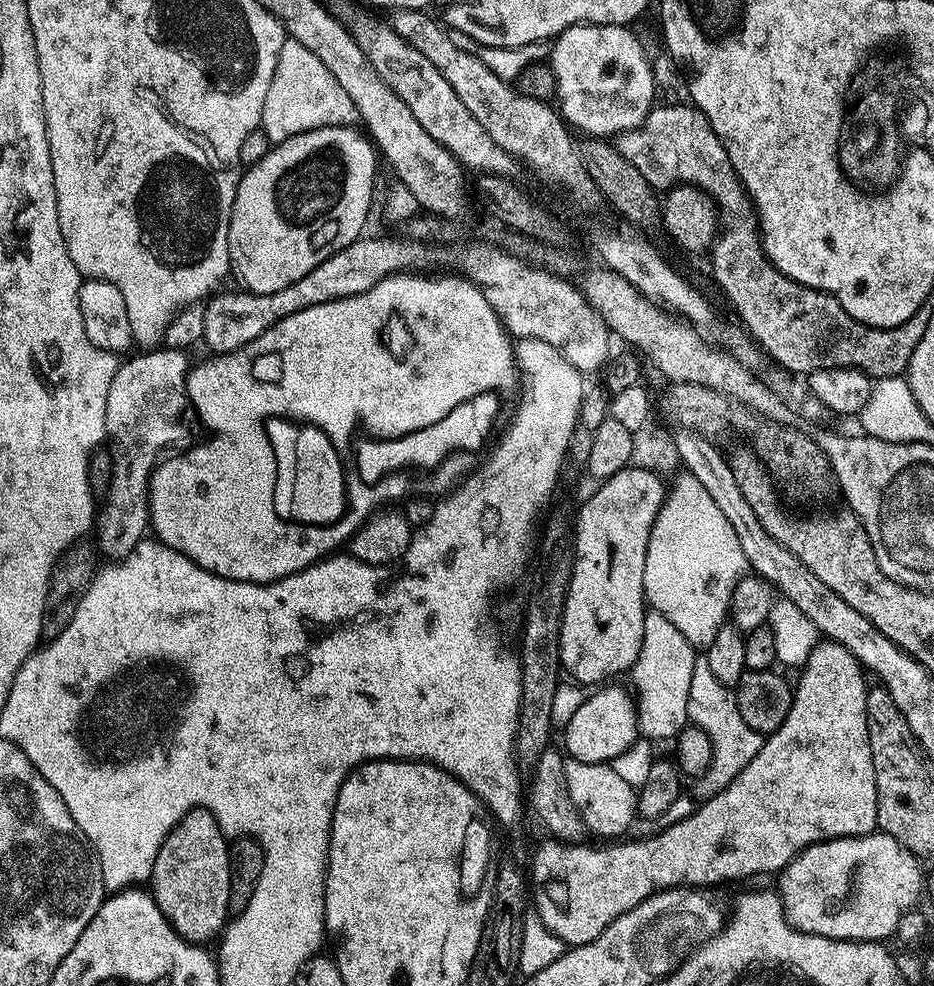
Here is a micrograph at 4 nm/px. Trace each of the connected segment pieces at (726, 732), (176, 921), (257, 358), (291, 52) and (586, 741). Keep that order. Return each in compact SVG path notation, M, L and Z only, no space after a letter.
M706 666L697 667L691 679L688 718L695 727L705 732L712 743L712 757L708 768L702 776L691 781L691 795L697 801L703 802L714 798L714 794L726 790L726 786L730 786L730 782L738 778L738 774L764 745L765 737L750 730L750 726L742 722L742 714L738 710L733 689L721 686L718 678L714 678L714 674L710 674Z
M192 808L172 828L172 833L162 842L150 879L150 895L178 935L193 944L203 945L204 940L219 937L226 921L227 899L230 895L231 862L228 857L229 841L218 826L214 814L205 808Z
M416 274L387 276L378 286L357 296L298 310L298 314L282 318L258 334L258 338L246 342L246 346L233 352L209 355L209 360L201 364L193 363L189 367L187 399L220 435L220 444L200 444L181 456L161 459L153 468L152 478L148 482L148 511L151 531L161 544L168 544L175 552L189 556L197 566L216 576L251 584L273 584L304 568L311 568L335 553L343 540L343 544L351 541L362 523L385 503L383 500L402 499L411 484L420 492L447 493L457 481L477 467L484 439L495 428L497 433L507 432L509 421L500 420L496 424L496 419L503 414L508 400L515 401L518 396L518 369L513 341L491 308L489 297L471 280L456 274L444 276L441 280L412 275Z
M285 39L278 54L278 66L274 78L270 78L270 90L266 90L266 102L262 106L260 128L268 135L273 145L286 138L294 138L315 128L338 128L353 123L356 106L350 94L342 90L338 78L326 70L318 54L310 54L302 42Z
M607 685L594 697L591 695L566 725L566 748L573 759L584 763L609 763L621 753L621 742L632 743L638 738L637 709L633 697L614 685Z

